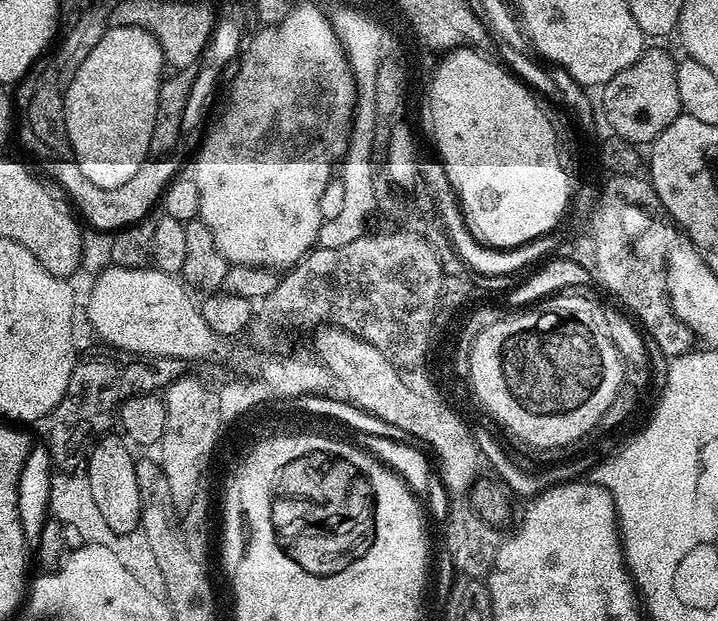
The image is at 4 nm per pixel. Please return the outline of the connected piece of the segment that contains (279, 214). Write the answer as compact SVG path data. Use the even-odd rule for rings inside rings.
M300 4L295 8L295 6L289 7L284 17L277 21L274 26L264 26L261 27L261 32L257 34L252 40L252 45L248 48L248 57L240 64L240 73L236 76L236 81L232 84L232 93L228 96L228 105L224 108L224 113L220 116L220 121L212 128L212 133L204 140L204 145L200 148L200 153L196 156L196 161L192 164L192 173L190 173L190 179L192 185L198 190L200 195L200 210L198 213L199 223L204 224L210 230L210 238L214 238L214 246L218 250L218 254L222 254L222 258L228 260L229 265L237 266L239 264L249 264L250 258L262 258L262 250L278 250L278 236L288 236L288 228L294 228L294 222L319 222L323 223L326 217L326 210L320 203L324 200L324 191L328 188L328 183L332 180L332 175L334 175L334 169L330 167L330 160L332 156L337 156L338 154L344 154L348 151L348 138L352 134L352 114L356 111L356 80L352 76L351 66L348 64L347 54L343 50L343 46L340 44L339 38L336 36L334 29L332 28L332 23L329 17L323 12L320 13L318 9L312 4Z

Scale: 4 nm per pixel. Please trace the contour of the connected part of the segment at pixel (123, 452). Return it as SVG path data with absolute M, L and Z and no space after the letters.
M104 434L91 445L88 456L88 478L91 497L97 507L99 523L104 523L117 537L134 531L140 523L140 493L138 492L137 457L119 435Z

